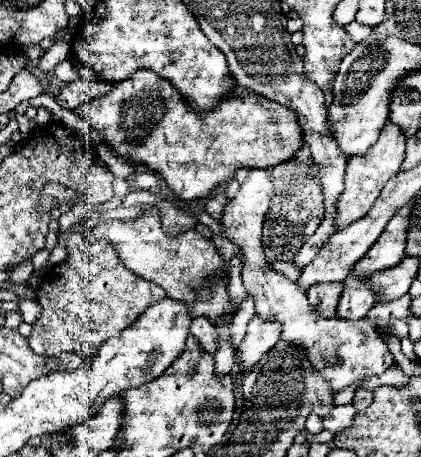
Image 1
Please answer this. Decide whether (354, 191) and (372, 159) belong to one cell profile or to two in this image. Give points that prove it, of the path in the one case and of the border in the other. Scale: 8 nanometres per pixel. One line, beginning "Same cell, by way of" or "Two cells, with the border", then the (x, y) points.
Same cell, by way of (359, 173)

